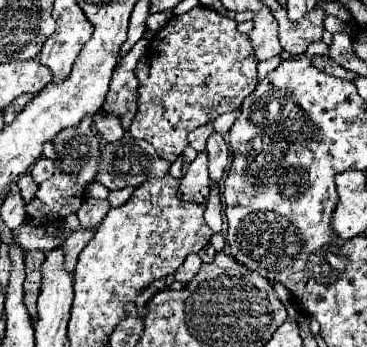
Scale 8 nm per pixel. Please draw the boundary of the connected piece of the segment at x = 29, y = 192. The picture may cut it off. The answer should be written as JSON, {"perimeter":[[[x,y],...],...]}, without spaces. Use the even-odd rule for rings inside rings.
{"perimeter":[[[29,173],[21,175],[21,177],[17,179],[17,185],[19,185],[19,189],[21,189],[21,197],[23,197],[23,201],[25,201],[25,203],[27,203],[27,201],[31,201],[31,199],[35,199],[37,183],[31,179],[31,175],[29,175]]]}

